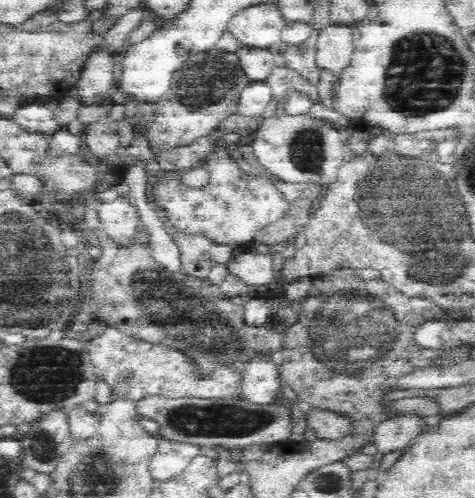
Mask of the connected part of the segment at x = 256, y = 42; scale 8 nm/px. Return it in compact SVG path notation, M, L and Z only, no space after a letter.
M266 1L237 12L227 30L242 46L269 49L281 40L286 25L277 3Z

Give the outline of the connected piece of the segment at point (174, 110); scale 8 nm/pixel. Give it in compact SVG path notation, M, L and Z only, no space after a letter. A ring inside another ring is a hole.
M217 47L186 60L174 72L173 78L170 92L166 96L162 96L160 102L156 102L156 104L138 104L138 116L148 123L147 137L153 155L192 144L197 138L208 136L208 134L214 132L228 116L235 114L239 94L245 89L245 86L251 83L251 80L246 78L242 67L239 65L237 54L222 52Z

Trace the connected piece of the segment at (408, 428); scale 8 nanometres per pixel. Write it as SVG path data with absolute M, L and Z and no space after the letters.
M397 415L383 420L373 428L374 446L382 454L407 448L418 436L424 421L418 415Z

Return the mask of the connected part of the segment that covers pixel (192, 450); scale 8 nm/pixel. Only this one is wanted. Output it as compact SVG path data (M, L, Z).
M159 440L156 454L150 460L149 471L153 480L164 482L181 473L187 464L201 453L200 447L192 444L170 443L170 441Z

